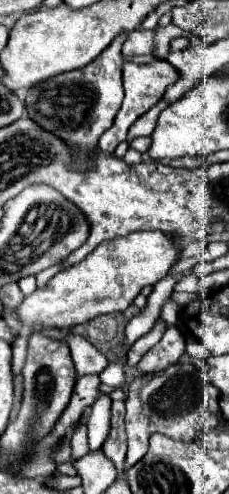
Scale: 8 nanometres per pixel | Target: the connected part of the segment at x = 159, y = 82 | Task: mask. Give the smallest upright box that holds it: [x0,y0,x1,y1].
[98,60,178,152]

